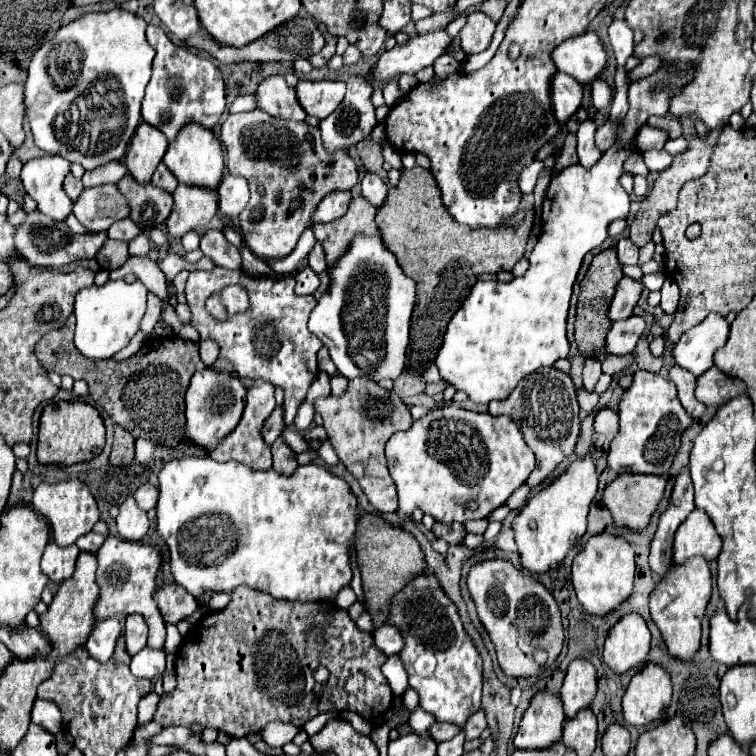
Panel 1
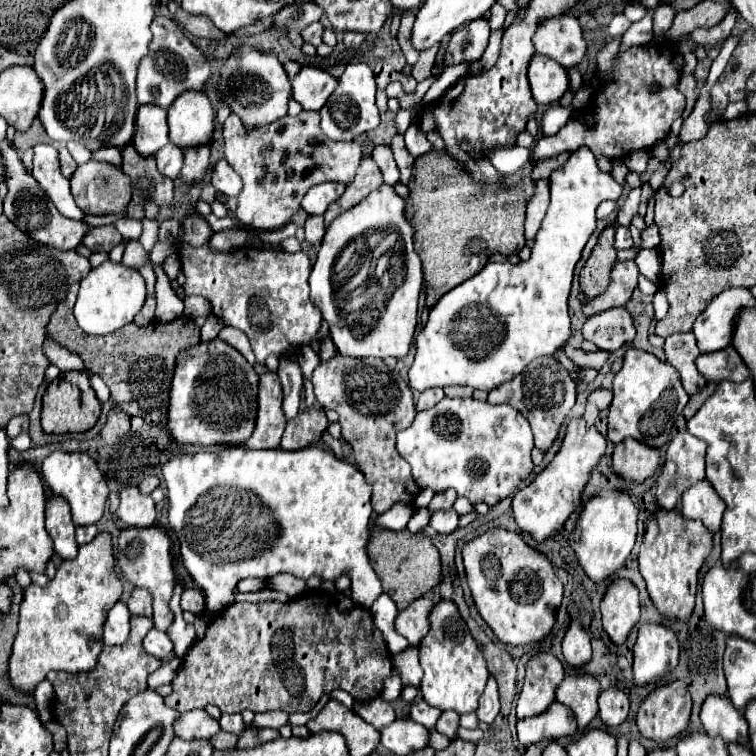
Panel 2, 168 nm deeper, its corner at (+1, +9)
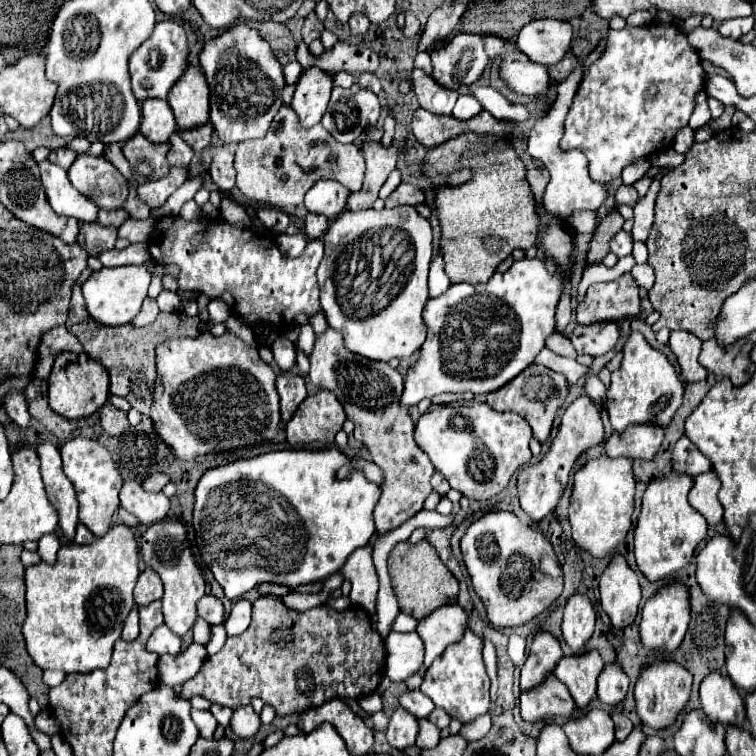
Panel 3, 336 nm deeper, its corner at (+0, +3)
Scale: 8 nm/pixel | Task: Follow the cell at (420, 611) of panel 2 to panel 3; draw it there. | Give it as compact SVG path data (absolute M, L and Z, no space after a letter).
M456 603L442 605L434 609L430 615L418 621L416 633L420 635L426 655L424 665L430 667L430 663L454 641L460 641L464 629L468 627L468 615L458 607Z

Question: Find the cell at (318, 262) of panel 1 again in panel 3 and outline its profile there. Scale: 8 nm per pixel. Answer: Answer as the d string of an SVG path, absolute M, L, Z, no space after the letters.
M306 215L306 237L308 239L320 239L328 229L328 219L326 217L320 217L320 215Z

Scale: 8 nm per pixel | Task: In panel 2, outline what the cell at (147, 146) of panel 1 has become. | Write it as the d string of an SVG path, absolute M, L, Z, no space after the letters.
M141 105L135 121L133 145L141 155L155 155L165 143L169 143L167 111L163 107Z

